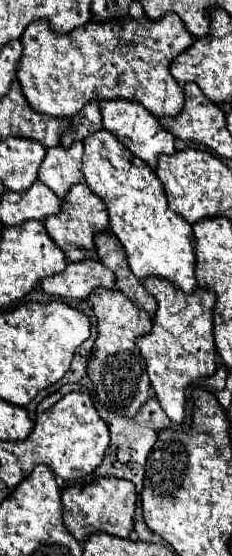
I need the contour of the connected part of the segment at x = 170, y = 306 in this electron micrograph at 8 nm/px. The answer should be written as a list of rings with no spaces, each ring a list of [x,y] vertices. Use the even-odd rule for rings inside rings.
[[[146,278],[144,288],[156,298],[158,312],[148,336],[138,338],[138,348],[146,360],[148,376],[156,398],[168,418],[182,424],[186,418],[186,392],[200,380],[210,378],[216,372],[216,344],[212,334],[212,310],[216,296],[208,288],[198,288],[194,294],[186,294],[168,280]]]

